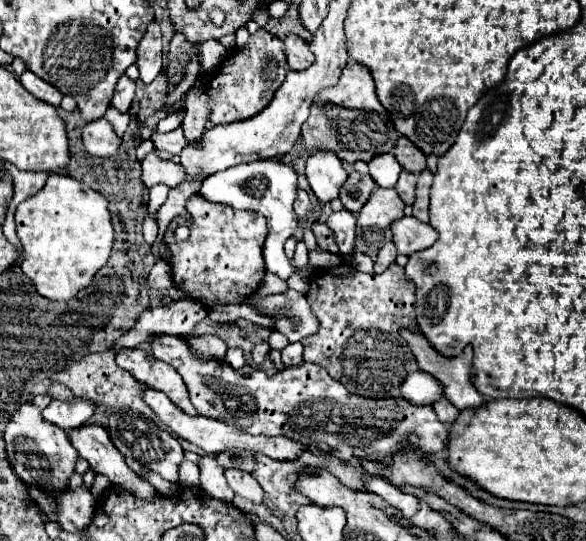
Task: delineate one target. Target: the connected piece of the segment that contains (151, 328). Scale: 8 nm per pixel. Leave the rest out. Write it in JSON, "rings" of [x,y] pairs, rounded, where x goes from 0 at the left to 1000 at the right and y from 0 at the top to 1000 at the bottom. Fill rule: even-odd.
{"rings":[[[309,553],[305,560],[285,560],[275,567],[251,571],[237,586],[234,604],[206,619],[196,638],[210,645],[227,645],[237,634],[251,630],[254,619],[271,616],[299,616],[323,627],[329,623],[329,604],[346,590],[343,579],[350,579],[350,567],[343,560],[329,560],[329,553]]]}

